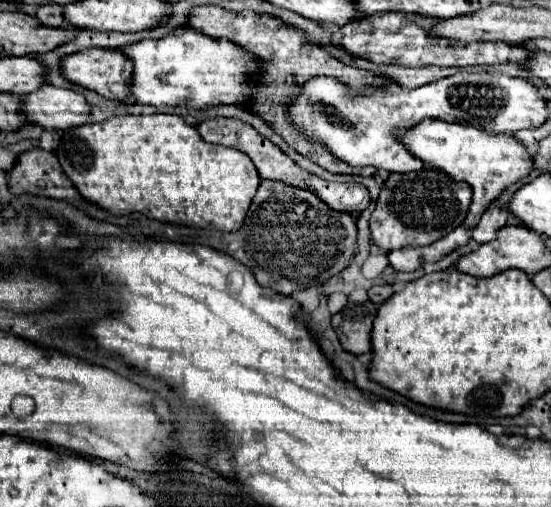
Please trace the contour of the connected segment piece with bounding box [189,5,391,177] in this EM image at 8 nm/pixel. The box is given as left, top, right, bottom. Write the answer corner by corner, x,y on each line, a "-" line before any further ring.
205,5
205,7
193,9
193,13
189,17
189,27
193,27
195,31
201,31
213,39
221,39
221,37
231,39
233,43
237,43
243,49
261,57
263,69
261,69
259,99
255,105
251,105
251,111
255,115
259,115
263,121
267,121
277,133
281,133
281,137
293,149
297,149
301,155
319,163
323,169
327,169
331,173
351,173
351,175
363,175
363,177
377,173
375,167
349,167
345,161
337,159
325,145
309,143
309,139
305,139
305,135
301,135
301,131
293,131
293,123
289,123
289,103
293,101
291,97
297,95
299,85
305,85
309,79
319,77
319,75
339,79
341,83
345,83
349,87
351,95
361,93
365,87
375,87
375,89
385,91
383,85
391,83
391,79
381,77
371,71
365,71
365,69
357,69
357,67
339,63
321,45
309,41
305,33
301,33
299,29
295,29
271,15
263,15
263,13
255,13
255,11
227,11
223,7

